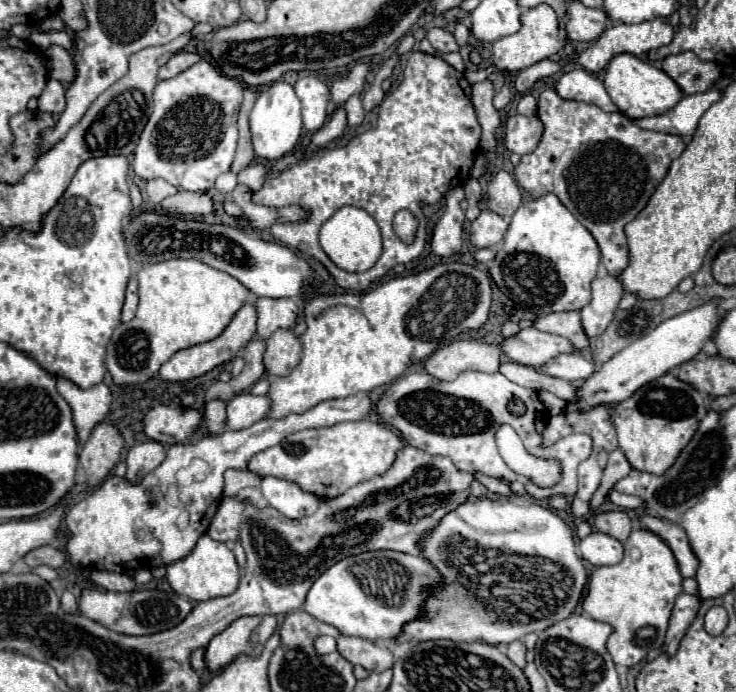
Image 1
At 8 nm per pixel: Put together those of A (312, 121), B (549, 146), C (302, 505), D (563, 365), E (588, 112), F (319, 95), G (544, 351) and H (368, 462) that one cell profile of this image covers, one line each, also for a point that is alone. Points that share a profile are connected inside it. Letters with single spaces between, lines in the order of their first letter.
A F
B E
C
D
G
H

